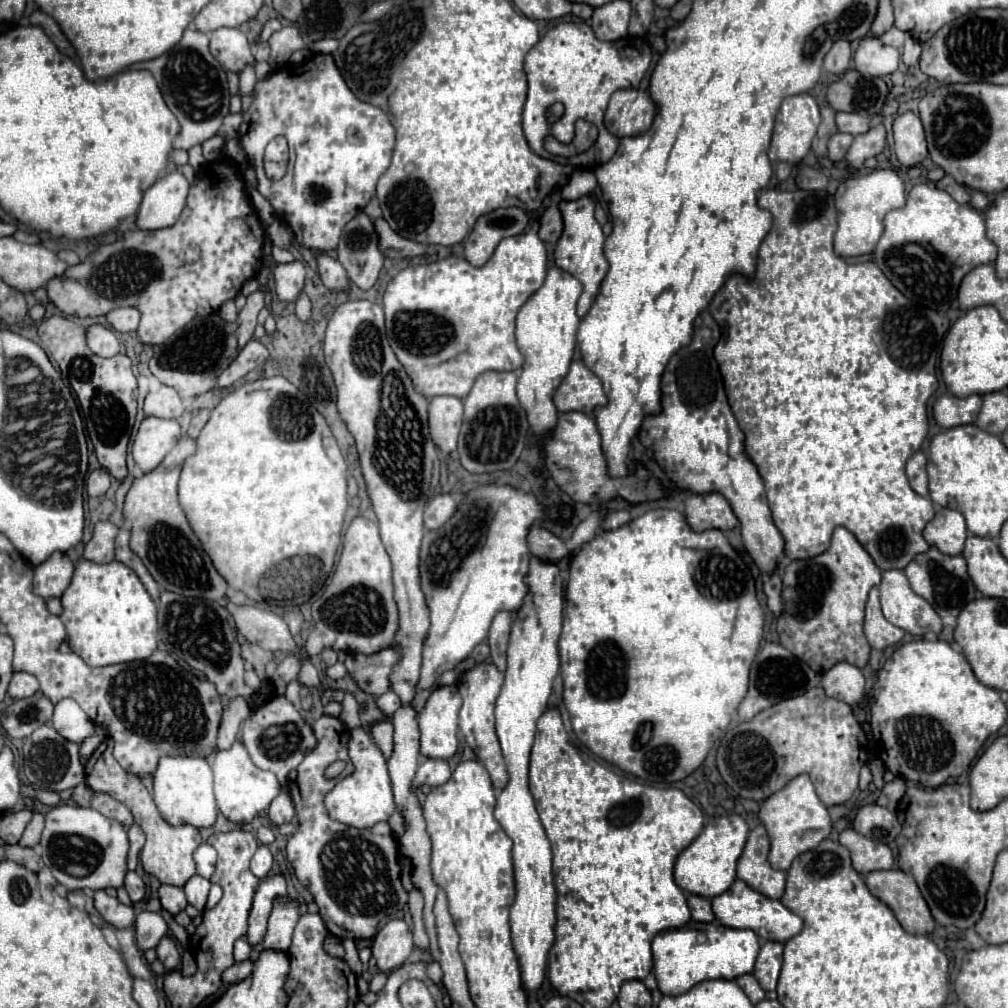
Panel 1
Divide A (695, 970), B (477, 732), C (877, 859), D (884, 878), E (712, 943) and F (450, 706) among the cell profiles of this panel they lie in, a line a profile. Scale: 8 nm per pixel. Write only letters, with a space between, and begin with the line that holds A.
A E
B
C
D
F

